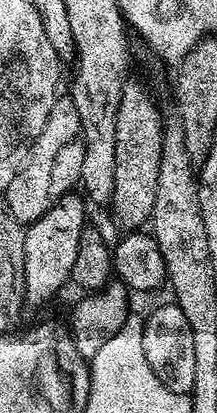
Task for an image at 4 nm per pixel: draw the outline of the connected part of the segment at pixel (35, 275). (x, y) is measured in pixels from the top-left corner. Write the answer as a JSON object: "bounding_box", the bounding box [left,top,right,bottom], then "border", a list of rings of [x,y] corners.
{"bounding_box":[19,195,87,304],"border":[[[73,195],[60,196],[34,224],[24,229],[23,270],[19,276],[23,281],[24,299],[33,304],[47,303],[65,283],[70,283],[71,266],[75,262],[81,231],[87,226],[86,201],[80,195]]]}

